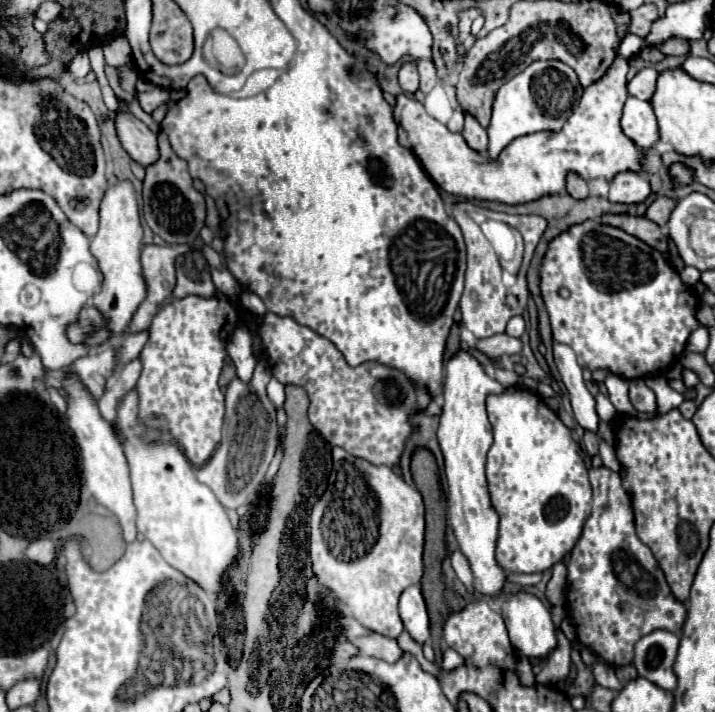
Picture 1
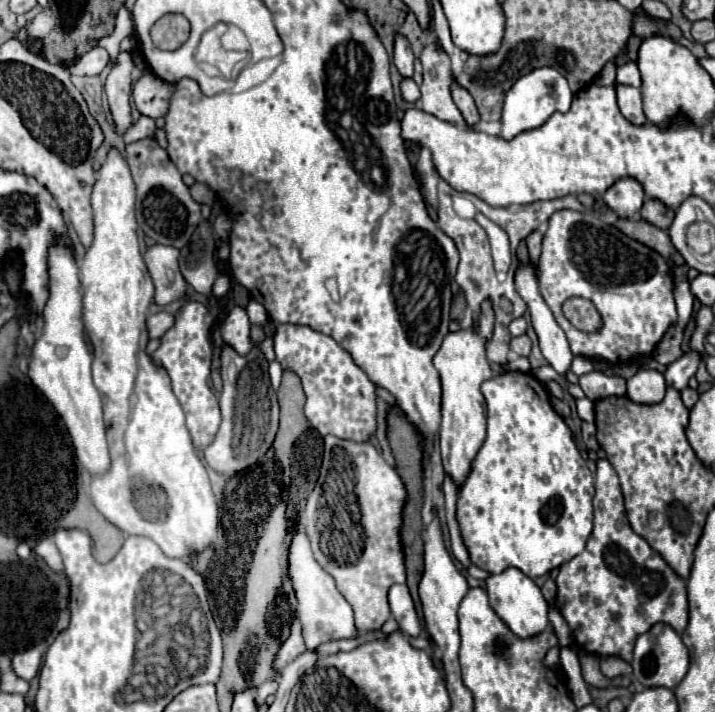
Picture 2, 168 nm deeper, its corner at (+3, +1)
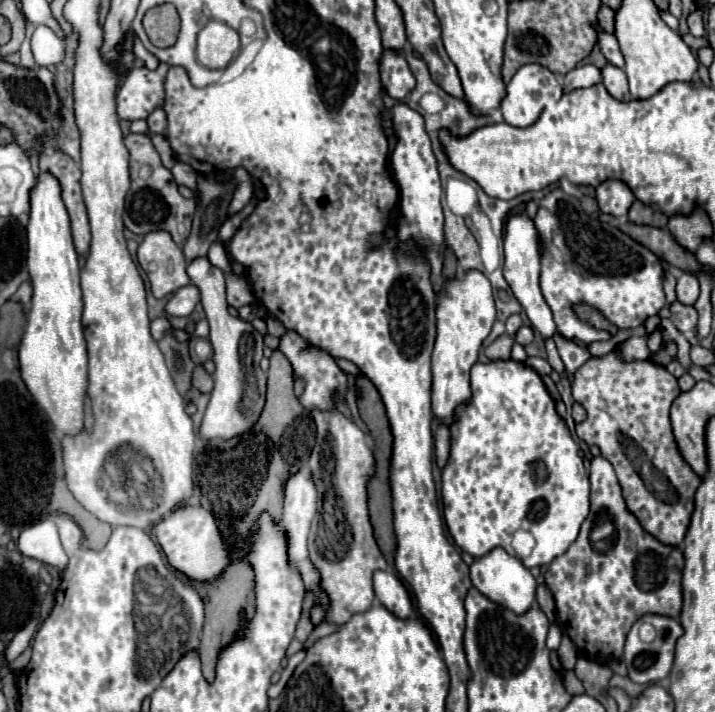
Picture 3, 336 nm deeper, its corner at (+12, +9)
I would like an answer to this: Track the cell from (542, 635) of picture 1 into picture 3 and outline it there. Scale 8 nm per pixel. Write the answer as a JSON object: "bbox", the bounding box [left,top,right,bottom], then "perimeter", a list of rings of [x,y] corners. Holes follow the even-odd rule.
{"bbox":[470,548,536,614],"perimeter":[[[494,548],[488,556],[476,558],[470,566],[470,580],[474,588],[478,588],[492,602],[512,610],[514,614],[526,614],[536,602],[536,580],[528,568],[520,564],[518,558],[510,556],[504,548]]]}

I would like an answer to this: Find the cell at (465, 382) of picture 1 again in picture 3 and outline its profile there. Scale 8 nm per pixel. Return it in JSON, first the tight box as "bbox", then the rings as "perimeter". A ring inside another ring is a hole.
{"bbox":[432,272,496,424],"perimeter":[[[466,272],[446,284],[446,290],[438,296],[436,310],[436,344],[432,352],[432,412],[438,422],[454,424],[456,410],[470,402],[470,368],[478,362],[478,352],[484,338],[496,320],[496,308],[492,298],[492,286],[482,272]]]}

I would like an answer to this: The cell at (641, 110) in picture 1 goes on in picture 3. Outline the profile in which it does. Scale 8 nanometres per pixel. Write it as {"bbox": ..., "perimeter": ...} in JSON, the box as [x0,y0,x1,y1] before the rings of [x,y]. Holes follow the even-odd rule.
{"bbox":[602,64,630,102],"perimeter":[[[606,64],[602,68],[602,84],[606,86],[606,90],[620,102],[630,102],[630,92],[628,92],[628,80],[622,68],[612,68],[610,64]]]}

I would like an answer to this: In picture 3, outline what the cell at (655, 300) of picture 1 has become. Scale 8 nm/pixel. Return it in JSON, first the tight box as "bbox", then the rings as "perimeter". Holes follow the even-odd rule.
{"bbox":[534,188,666,344],"perimeter":[[[562,188],[552,190],[540,200],[534,226],[542,246],[540,288],[554,314],[558,334],[584,344],[612,338],[608,332],[594,330],[580,322],[572,312],[572,304],[576,302],[586,302],[598,308],[620,330],[638,328],[650,316],[658,316],[666,298],[662,290],[662,264],[652,250],[638,244],[618,228],[588,216],[578,198],[568,196]]]}

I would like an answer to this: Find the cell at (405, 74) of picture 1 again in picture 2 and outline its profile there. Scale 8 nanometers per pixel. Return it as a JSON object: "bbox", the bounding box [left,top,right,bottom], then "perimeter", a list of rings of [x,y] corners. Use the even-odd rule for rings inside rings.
{"bbox":[393,34,413,78],"perimeter":[[[395,34],[395,54],[393,54],[393,62],[397,66],[397,70],[401,72],[403,78],[411,78],[413,76],[413,52],[409,48],[409,42],[405,40],[405,36]]]}

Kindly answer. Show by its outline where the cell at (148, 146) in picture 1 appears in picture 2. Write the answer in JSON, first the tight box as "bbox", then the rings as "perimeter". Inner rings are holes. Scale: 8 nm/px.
{"bbox":[105,52,135,132],"perimeter":[[[119,52],[115,64],[111,66],[111,72],[105,80],[105,92],[109,96],[109,106],[115,118],[117,132],[125,132],[131,126],[131,72],[135,64],[131,58],[131,52]]]}

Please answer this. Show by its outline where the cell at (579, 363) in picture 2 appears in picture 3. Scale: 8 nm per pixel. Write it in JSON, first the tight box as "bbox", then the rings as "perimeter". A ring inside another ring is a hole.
{"bbox":[554,334,592,382],"perimeter":[[[560,334],[554,336],[554,342],[556,342],[556,348],[558,348],[558,352],[560,352],[560,358],[564,360],[564,366],[566,366],[566,372],[568,372],[568,380],[572,382],[574,372],[576,372],[584,362],[588,362],[588,360],[592,358],[592,354],[588,352],[588,348],[584,348],[584,346],[576,344],[574,340],[568,340],[568,338],[560,336]]]}

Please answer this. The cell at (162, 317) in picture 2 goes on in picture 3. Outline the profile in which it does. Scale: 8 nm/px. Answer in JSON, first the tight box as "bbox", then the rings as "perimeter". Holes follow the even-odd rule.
{"bbox":[164,284,200,316],"perimeter":[[[188,284],[188,286],[180,288],[180,290],[168,300],[168,304],[166,304],[164,310],[166,310],[166,314],[170,314],[170,316],[188,316],[188,314],[194,310],[194,306],[196,306],[198,300],[200,300],[198,288],[192,286],[192,284]]]}

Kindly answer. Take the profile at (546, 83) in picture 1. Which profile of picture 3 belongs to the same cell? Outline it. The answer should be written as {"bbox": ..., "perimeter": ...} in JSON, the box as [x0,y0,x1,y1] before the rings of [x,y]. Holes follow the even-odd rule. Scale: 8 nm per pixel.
{"bbox":[500,64,562,128],"perimeter":[[[538,64],[522,66],[508,82],[506,96],[500,102],[504,122],[520,128],[534,124],[550,98],[562,98],[560,80]]]}

